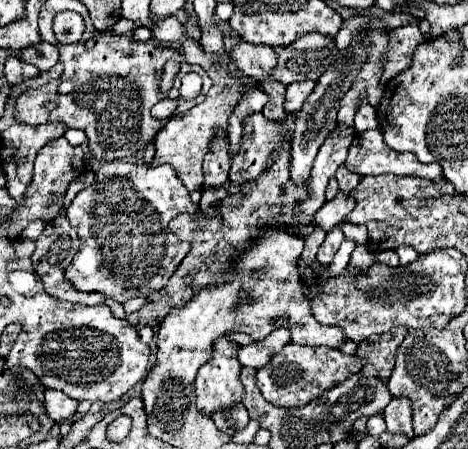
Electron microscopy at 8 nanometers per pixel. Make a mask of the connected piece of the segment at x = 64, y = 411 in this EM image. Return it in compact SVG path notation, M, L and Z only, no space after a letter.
M46 390L44 394L44 406L46 406L46 412L48 416L54 420L54 422L64 422L64 420L72 420L74 414L76 414L76 408L78 408L78 400L66 396L64 392L58 392L58 390Z

